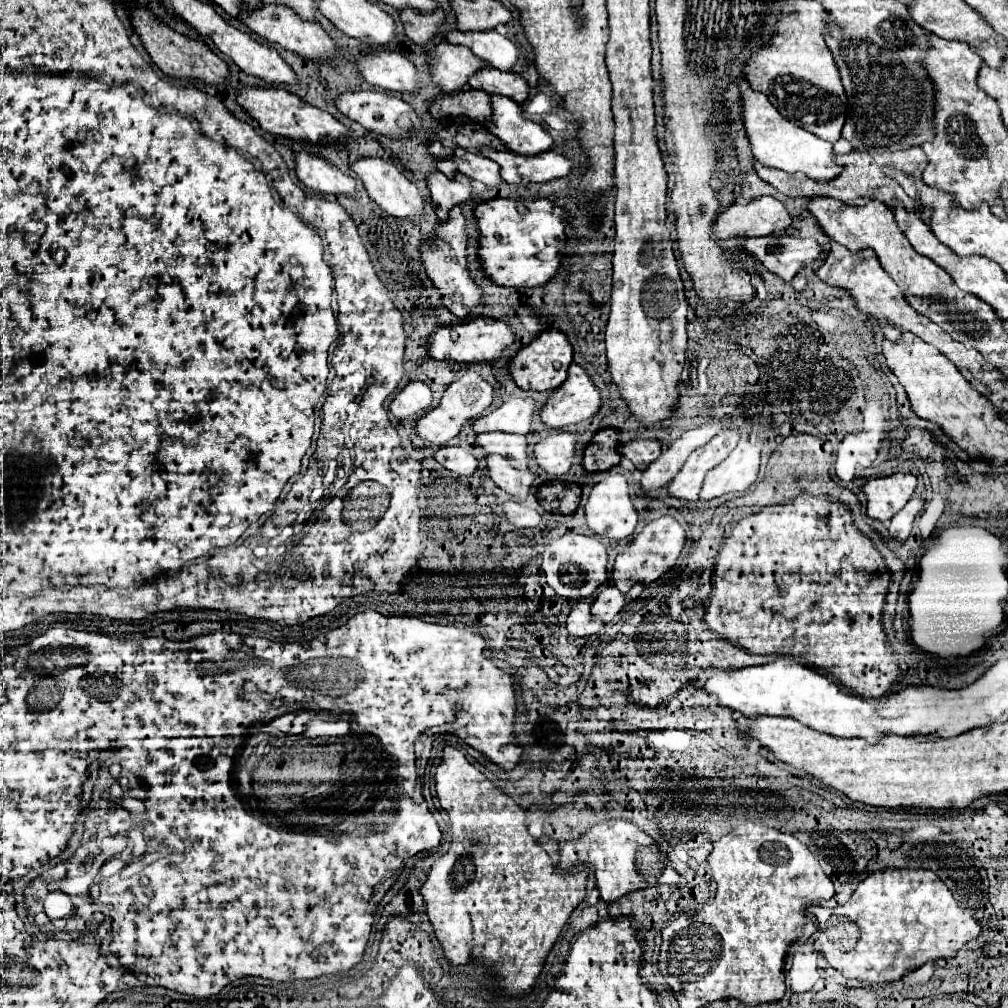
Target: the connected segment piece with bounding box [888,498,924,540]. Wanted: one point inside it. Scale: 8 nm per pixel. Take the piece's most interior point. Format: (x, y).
(900, 526)

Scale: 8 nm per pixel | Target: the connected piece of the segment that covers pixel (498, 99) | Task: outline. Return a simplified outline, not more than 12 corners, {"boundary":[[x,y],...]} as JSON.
{"boundary":[[494,96],[494,136],[516,154],[554,148],[542,124],[522,116],[508,96]]}

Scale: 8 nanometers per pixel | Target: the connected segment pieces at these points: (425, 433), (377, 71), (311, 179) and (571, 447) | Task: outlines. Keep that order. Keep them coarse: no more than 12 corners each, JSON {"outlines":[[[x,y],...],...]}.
{"outlines":[[[468,370],[416,430],[446,444],[492,404],[494,388]],[[372,52],[358,70],[388,92],[418,92],[418,68],[398,52]],[[300,152],[296,176],[308,190],[356,198],[356,180]],[[552,432],[534,446],[536,464],[566,474],[576,452],[574,432]]]}

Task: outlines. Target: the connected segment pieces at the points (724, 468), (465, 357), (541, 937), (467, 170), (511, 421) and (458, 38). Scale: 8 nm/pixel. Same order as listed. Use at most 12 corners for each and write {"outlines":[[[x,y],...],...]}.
{"outlines":[[[742,436],[708,472],[700,498],[748,490],[764,438]],[[474,318],[438,328],[430,356],[494,362],[518,336],[506,322]],[[444,746],[452,842],[422,886],[452,964],[536,984],[588,872]],[[454,150],[454,158],[438,160],[450,178],[460,172],[488,188],[504,182],[500,166],[476,152]],[[512,398],[474,420],[476,432],[528,434],[536,402]],[[452,30],[448,42],[468,46],[498,70],[514,70],[518,48],[498,32]]]}

